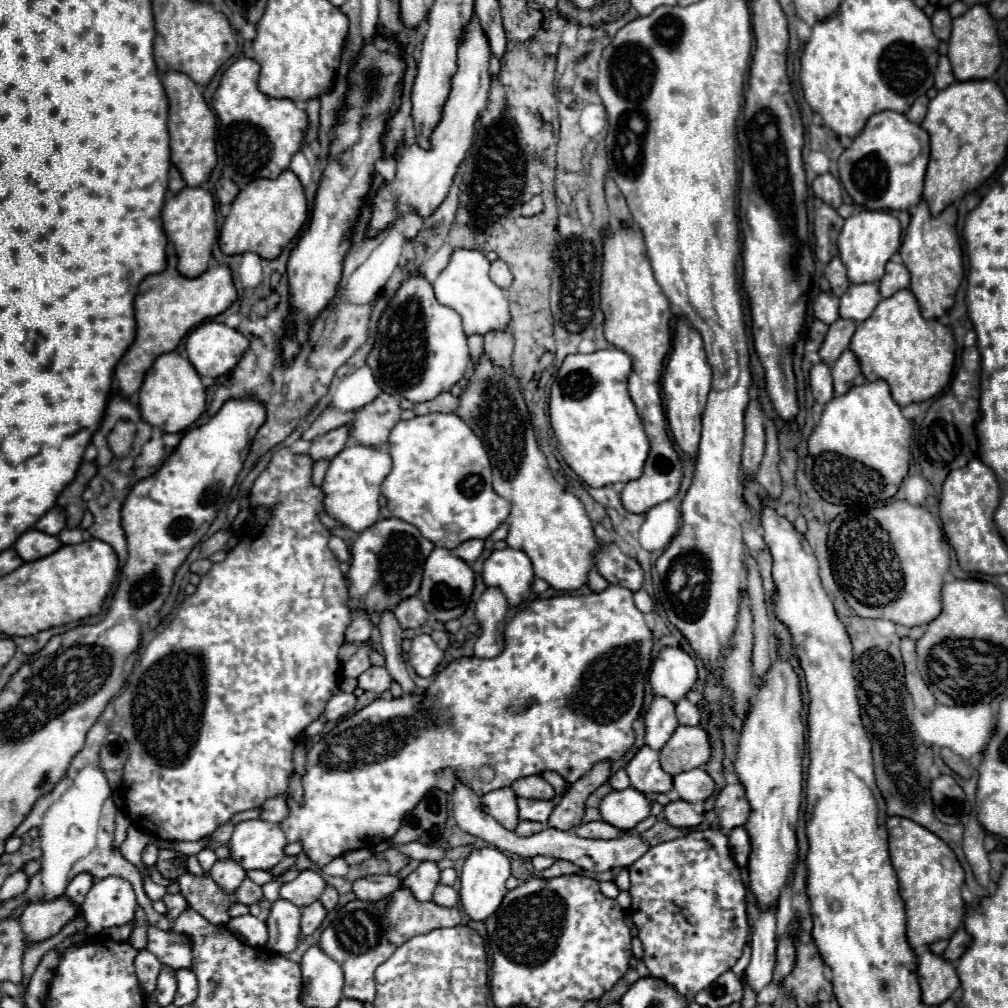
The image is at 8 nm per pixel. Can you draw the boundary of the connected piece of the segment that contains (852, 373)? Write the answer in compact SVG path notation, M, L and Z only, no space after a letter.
M848 349L840 355L840 359L832 365L832 377L834 377L834 393L844 395L848 387L854 387L856 377L860 373L860 365L856 355Z

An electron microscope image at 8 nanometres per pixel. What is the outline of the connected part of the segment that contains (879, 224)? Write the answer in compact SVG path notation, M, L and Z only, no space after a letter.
M860 211L846 219L838 237L840 259L848 269L850 283L876 283L884 277L884 267L900 247L900 221L886 211Z

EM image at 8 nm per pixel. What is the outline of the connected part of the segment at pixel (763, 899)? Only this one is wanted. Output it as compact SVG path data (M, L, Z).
M776 659L770 669L766 671L764 685L756 689L756 697L750 699L750 709L742 721L738 753L734 763L734 773L746 787L746 797L750 801L752 813L746 821L746 829L752 843L752 853L748 861L750 873L750 889L758 899L762 909L774 907L782 887L788 883L790 869L794 865L796 847L796 821L802 801L802 755L804 755L804 723L802 723L802 691L800 691L800 677L794 667L784 661Z

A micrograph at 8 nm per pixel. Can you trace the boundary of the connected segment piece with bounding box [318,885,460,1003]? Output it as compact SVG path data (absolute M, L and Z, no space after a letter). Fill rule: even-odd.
M400 885L388 899L380 899L376 903L354 899L346 903L342 909L338 909L336 919L322 931L318 945L344 969L344 997L372 1003L376 997L374 971L396 951L396 947L404 945L416 935L456 925L460 925L460 911L456 907L446 909L432 901L422 903L408 891L408 887Z

